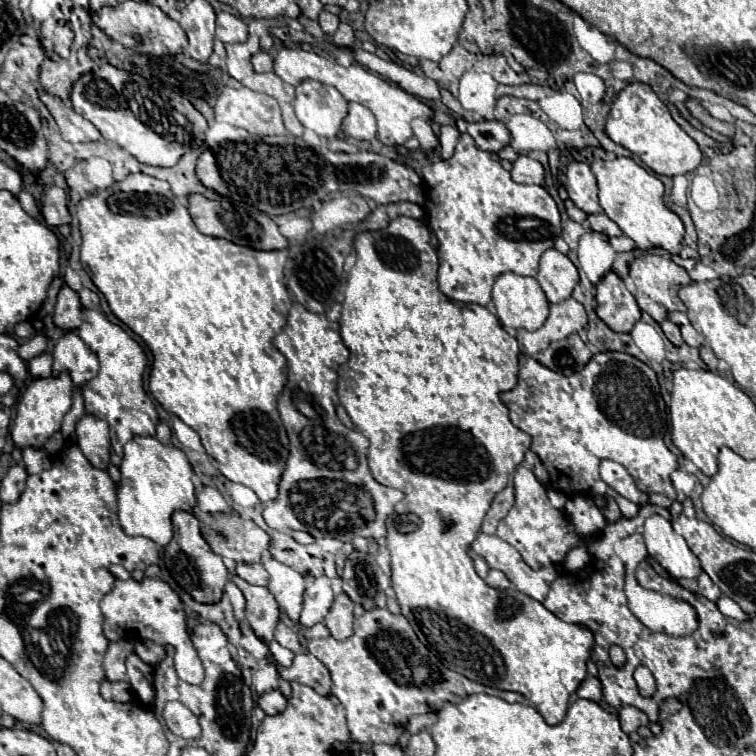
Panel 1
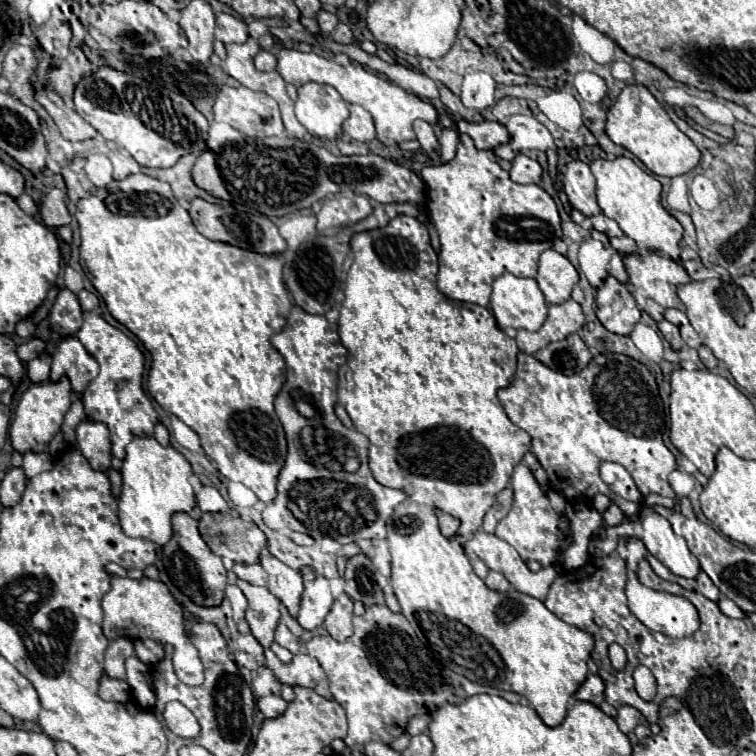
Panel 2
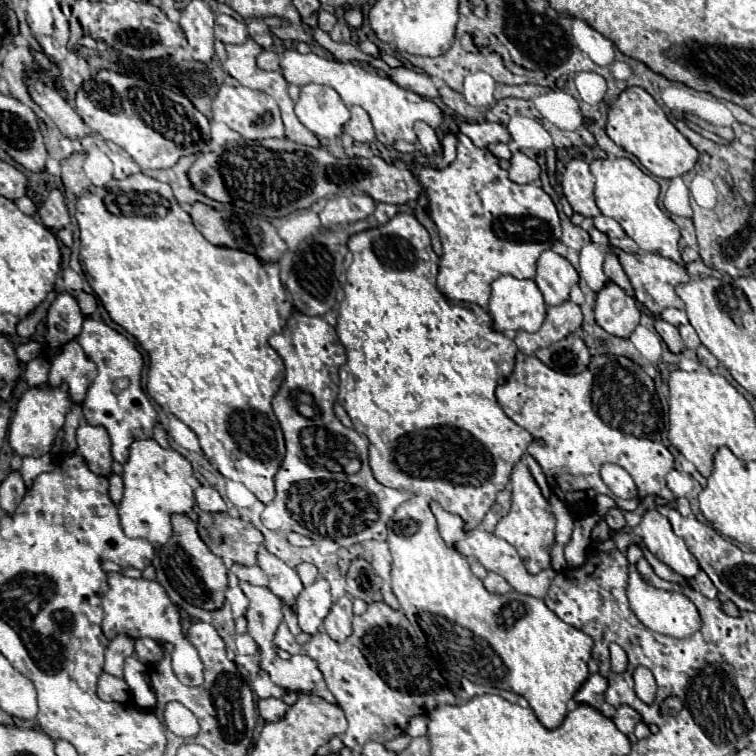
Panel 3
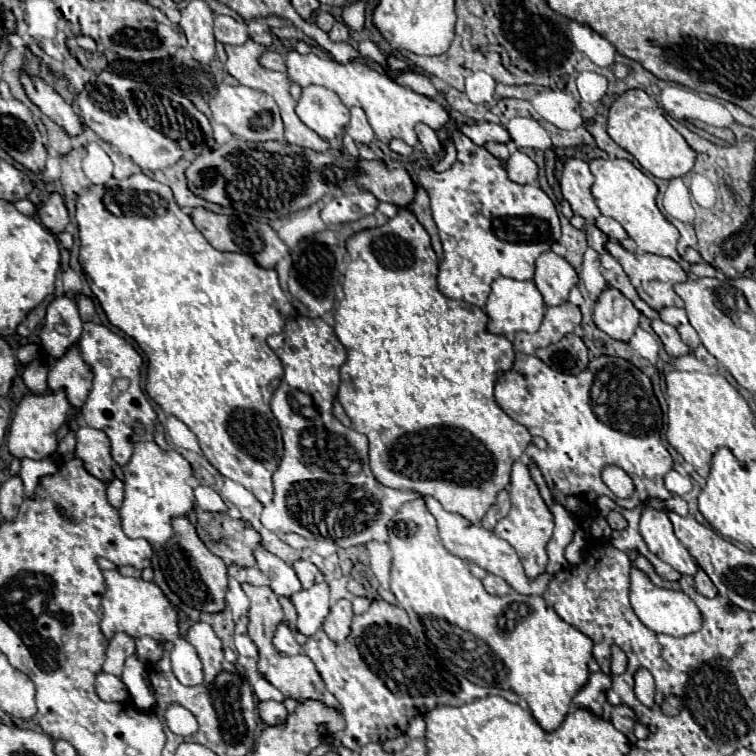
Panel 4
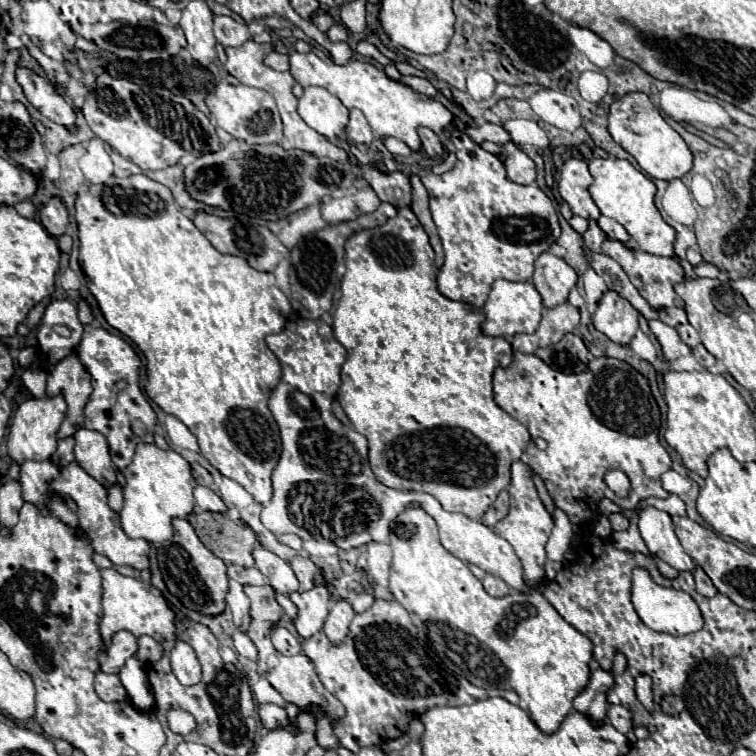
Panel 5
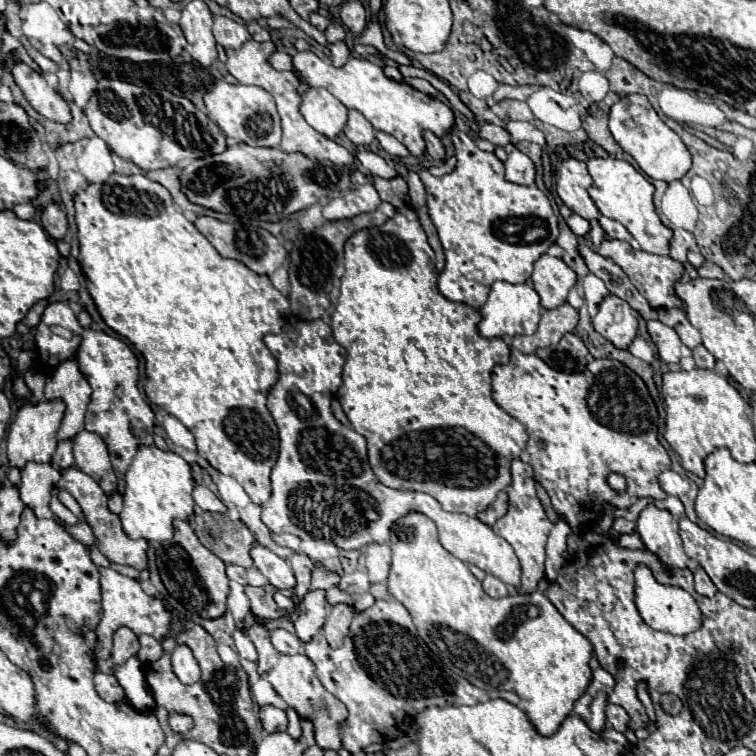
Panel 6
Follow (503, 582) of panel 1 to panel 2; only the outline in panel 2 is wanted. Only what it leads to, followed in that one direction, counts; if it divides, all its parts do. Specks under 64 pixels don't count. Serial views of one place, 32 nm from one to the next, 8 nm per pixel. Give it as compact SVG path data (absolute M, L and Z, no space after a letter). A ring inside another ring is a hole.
M488 572L488 576L484 578L484 584L490 590L494 590L494 592L506 592L506 590L510 590L510 582L500 572Z

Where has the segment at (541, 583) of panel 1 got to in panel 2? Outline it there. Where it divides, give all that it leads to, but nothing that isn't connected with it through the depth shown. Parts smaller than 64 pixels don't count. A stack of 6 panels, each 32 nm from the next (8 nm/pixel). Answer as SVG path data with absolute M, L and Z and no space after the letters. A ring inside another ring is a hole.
M476 530L474 536L462 544L462 548L464 548L466 554L476 554L476 556L488 566L488 570L496 570L496 572L504 574L506 580L508 580L518 592L528 594L528 596L534 596L534 598L538 598L538 600L544 600L544 598L546 598L550 584L552 584L554 578L558 576L558 572L556 572L552 566L550 566L550 568L542 568L540 572L530 572L530 570L526 568L526 564L522 562L522 558L518 556L518 552L516 552L506 540L500 540L498 536L488 534L488 532L484 532L484 530Z

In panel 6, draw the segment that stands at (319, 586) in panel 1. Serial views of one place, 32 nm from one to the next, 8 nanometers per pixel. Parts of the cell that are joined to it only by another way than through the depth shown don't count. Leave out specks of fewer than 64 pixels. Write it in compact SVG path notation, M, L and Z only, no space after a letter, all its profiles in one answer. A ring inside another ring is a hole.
M322 590L308 592L300 602L300 616L294 622L294 632L298 640L300 642L312 640L312 636L322 630L326 614L328 614L328 604L324 592Z

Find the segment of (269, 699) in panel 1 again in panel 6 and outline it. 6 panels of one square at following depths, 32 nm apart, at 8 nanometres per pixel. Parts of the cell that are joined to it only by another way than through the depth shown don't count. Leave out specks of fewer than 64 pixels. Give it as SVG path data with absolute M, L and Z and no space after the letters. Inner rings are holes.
M264 706L260 708L260 720L262 720L262 726L268 734L272 732L280 732L280 730L286 730L288 726L288 720L286 720L286 712L274 708L274 706Z

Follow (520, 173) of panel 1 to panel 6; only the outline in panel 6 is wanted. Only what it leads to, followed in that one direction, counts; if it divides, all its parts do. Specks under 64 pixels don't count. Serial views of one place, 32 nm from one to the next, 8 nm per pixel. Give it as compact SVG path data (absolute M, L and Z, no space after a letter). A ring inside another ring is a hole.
M520 150L510 152L508 160L504 164L506 164L506 180L508 182L524 184L524 186L534 184L534 164L524 152L520 152Z

